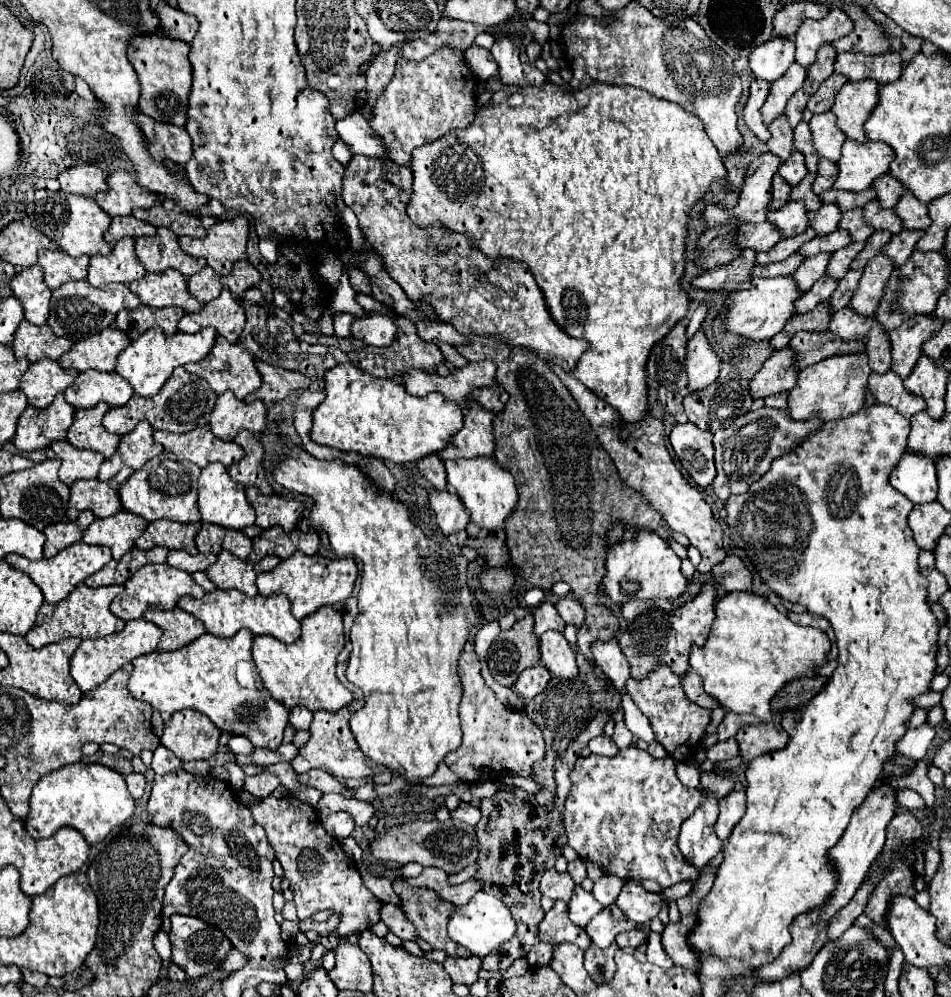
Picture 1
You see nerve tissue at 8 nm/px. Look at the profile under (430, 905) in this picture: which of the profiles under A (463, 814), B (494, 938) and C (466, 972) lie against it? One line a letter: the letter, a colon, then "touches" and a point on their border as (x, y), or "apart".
A: apart
B: touches (451, 938)
C: touches (459, 957)

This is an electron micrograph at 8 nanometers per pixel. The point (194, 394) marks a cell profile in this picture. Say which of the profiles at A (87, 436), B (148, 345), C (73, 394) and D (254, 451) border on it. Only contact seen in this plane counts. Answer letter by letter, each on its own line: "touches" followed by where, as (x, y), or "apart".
A: touches (106, 427)
B: touches (161, 386)
C: touches (124, 403)
D: apart

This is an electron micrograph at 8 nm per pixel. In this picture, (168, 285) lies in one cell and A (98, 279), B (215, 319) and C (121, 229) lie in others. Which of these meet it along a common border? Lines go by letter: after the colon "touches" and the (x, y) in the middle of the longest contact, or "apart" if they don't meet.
A: touches (138, 279)
B: touches (196, 312)
C: apart

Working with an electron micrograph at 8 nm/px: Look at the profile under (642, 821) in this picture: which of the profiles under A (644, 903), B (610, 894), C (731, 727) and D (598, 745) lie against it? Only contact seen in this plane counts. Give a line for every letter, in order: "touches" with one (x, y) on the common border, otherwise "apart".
A: touches (633, 881)
B: touches (615, 875)
C: apart
D: touches (606, 755)

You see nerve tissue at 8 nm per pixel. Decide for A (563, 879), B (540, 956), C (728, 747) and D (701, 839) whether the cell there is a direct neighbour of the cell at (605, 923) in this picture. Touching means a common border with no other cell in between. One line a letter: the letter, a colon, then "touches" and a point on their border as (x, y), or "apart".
A: apart
B: apart
C: apart
D: apart

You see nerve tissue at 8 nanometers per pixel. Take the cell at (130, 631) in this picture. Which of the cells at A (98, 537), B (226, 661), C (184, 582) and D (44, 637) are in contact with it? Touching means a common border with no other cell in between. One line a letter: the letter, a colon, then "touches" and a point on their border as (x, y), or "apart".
A: apart
B: touches (142, 654)
C: touches (134, 618)
D: touches (106, 635)

